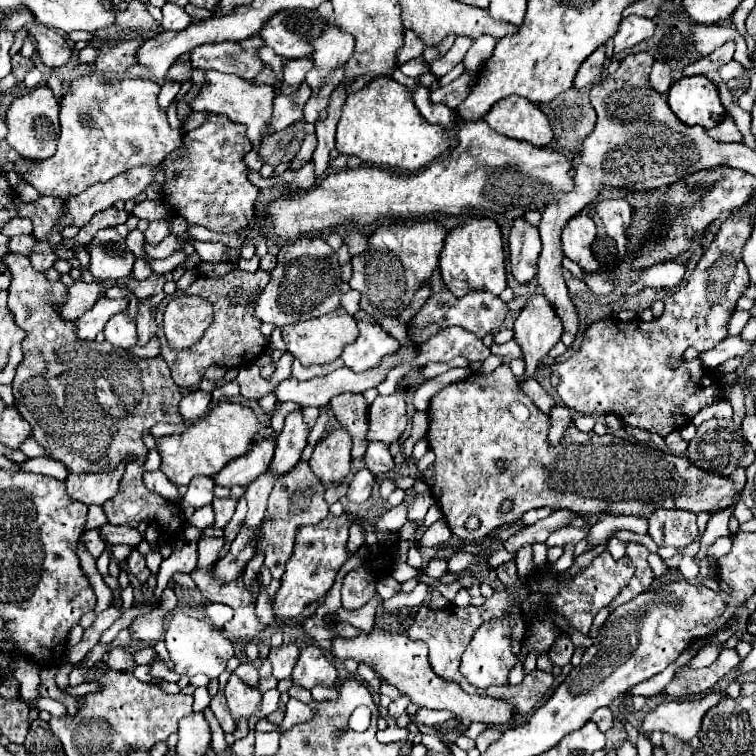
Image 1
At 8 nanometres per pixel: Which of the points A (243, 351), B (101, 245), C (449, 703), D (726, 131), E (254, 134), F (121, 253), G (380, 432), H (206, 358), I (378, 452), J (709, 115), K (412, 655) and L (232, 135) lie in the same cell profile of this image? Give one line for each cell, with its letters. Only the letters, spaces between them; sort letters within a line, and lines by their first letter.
A H
B F
C K
D
E
G
I
J
L

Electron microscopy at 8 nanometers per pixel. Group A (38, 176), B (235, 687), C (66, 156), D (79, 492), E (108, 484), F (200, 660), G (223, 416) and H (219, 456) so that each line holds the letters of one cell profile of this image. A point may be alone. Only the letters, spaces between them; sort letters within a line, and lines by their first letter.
A C
B
D E
F
G H

